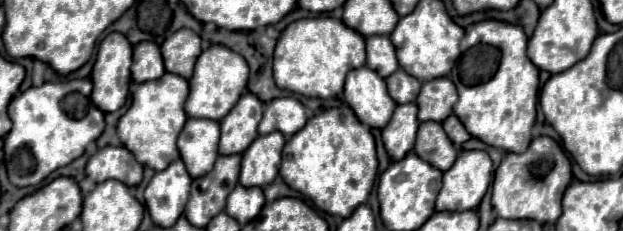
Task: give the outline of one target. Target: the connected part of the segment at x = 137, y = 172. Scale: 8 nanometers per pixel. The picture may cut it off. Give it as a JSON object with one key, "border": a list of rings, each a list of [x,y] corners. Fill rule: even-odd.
{"border":[[[104,146],[86,164],[86,174],[94,182],[116,178],[126,186],[140,184],[142,170],[142,164],[126,146]]]}

